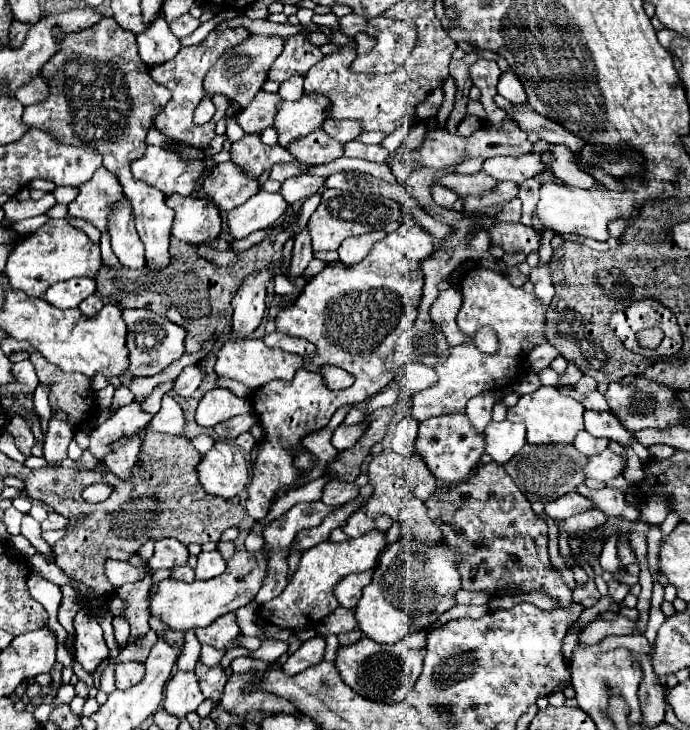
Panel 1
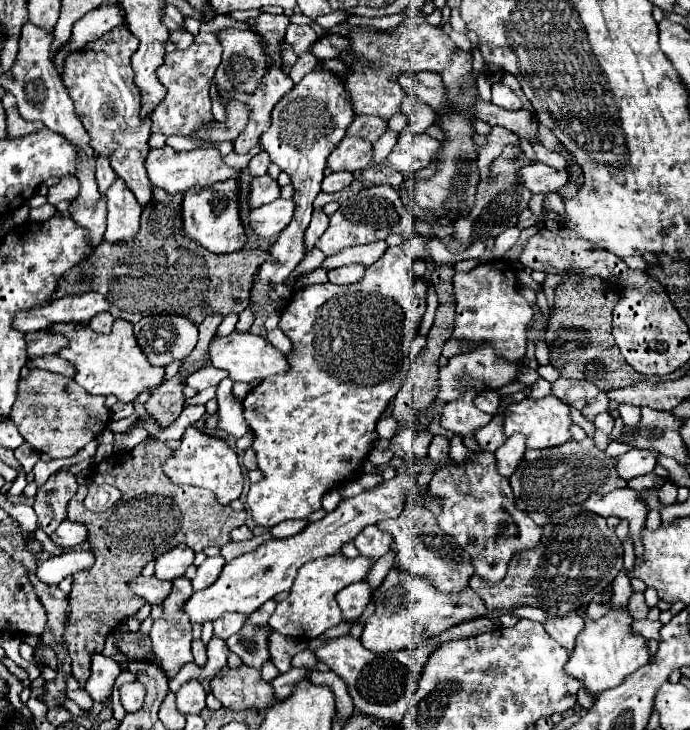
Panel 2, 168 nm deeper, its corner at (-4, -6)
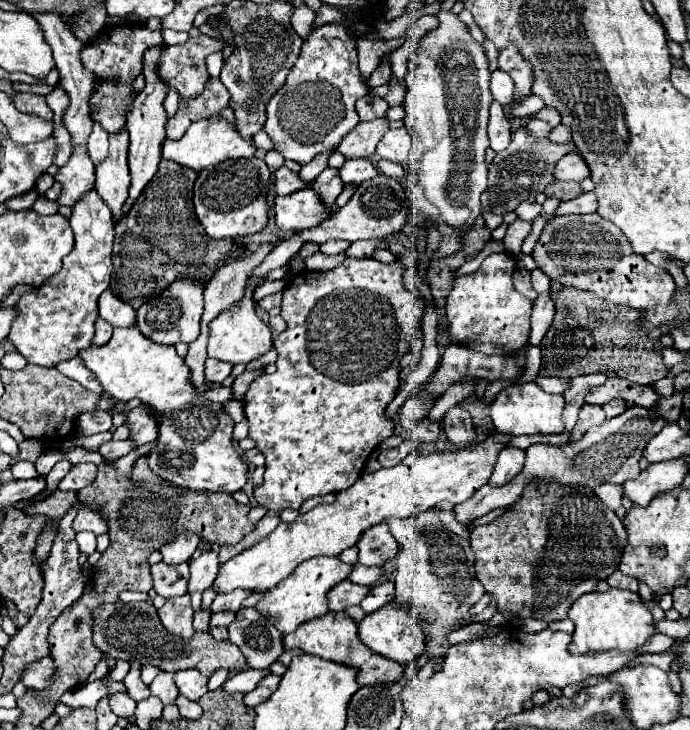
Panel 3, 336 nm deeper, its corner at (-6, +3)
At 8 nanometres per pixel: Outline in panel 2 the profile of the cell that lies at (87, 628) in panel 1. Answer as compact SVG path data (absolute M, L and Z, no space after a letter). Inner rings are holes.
M95 654L93 666L91 666L91 678L89 678L85 690L89 692L89 696L95 702L105 706L111 698L113 684L119 674L121 674L121 666L113 658L107 658L103 654Z

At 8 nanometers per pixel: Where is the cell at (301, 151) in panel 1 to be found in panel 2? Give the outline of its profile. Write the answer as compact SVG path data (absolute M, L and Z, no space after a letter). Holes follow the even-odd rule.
M345 136L341 140L341 146L333 150L333 156L329 156L329 168L333 172L345 170L345 172L357 172L365 170L373 160L373 144L369 144L363 138Z

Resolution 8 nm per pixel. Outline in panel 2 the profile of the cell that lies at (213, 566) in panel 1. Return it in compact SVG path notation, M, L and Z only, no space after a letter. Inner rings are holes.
M215 556L215 558L207 558L199 568L197 568L197 576L191 580L191 586L193 590L203 590L207 586L211 586L217 576L221 574L225 566L225 560L221 556Z

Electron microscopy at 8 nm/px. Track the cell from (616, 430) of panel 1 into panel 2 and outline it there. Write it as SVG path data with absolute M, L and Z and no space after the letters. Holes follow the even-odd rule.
M603 412L603 414L599 414L599 416L595 418L595 422L593 422L593 424L595 424L595 428L597 428L597 430L603 430L603 432L611 434L615 420L613 420L613 416L611 416L609 412Z

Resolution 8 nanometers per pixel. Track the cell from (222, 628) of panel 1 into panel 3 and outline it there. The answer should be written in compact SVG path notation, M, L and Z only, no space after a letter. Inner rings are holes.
M235 589L231 593L225 593L225 595L217 595L213 605L211 605L211 611L213 613L219 613L219 611L233 611L237 613L241 609L241 603L247 599L249 591L245 589Z

